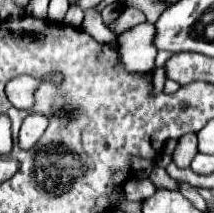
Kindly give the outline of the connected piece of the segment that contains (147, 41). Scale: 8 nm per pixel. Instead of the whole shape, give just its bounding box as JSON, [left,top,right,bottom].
[117,21,157,73]

